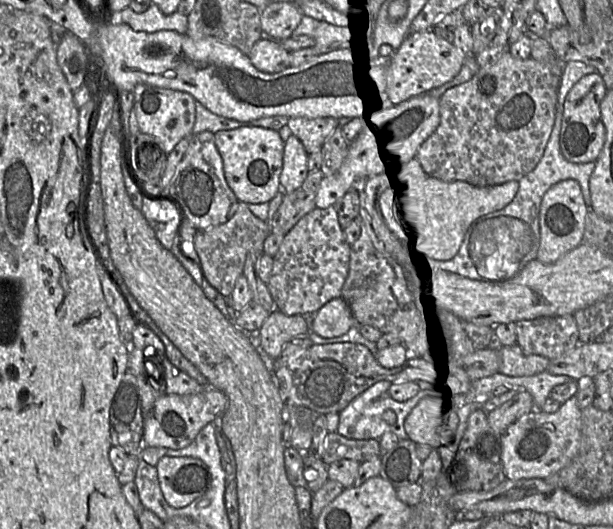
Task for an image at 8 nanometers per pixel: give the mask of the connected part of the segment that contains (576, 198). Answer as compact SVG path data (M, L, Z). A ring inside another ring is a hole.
M567 179L552 186L544 195L540 210L540 246L537 259L544 264L553 264L583 242L585 221L589 208L580 185Z

